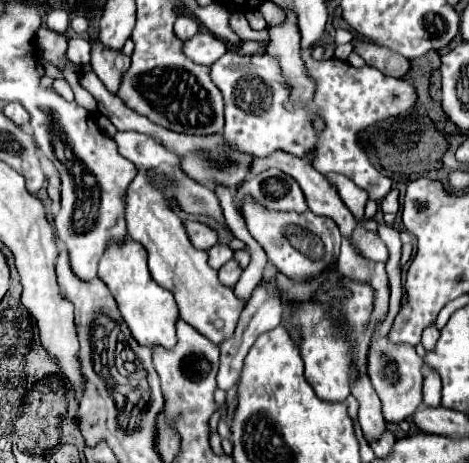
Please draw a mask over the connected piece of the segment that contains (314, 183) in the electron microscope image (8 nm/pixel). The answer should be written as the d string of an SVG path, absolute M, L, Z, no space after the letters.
M274 151L272 155L268 155L268 157L264 157L264 159L254 159L254 161L252 161L252 165L250 165L250 175L258 175L258 173L262 173L264 169L270 169L270 167L280 169L280 171L284 171L284 173L292 175L292 177L298 181L298 185L302 187L302 191L304 191L304 195L306 195L306 203L308 203L310 211L312 211L312 213L316 213L316 215L324 215L324 217L334 219L334 221L338 223L338 227L340 227L340 231L342 231L342 235L344 235L346 239L350 239L350 235L352 235L352 231L354 231L354 227L356 227L356 225L362 225L362 227L366 227L366 229L370 229L370 231L376 231L376 223L374 223L374 221L358 223L358 221L352 217L350 209L342 203L342 199L340 199L338 191L334 189L334 185L326 179L326 175L322 175L322 173L318 173L314 167L310 167L310 163L308 163L308 161L298 159L296 155L286 153L286 151Z

